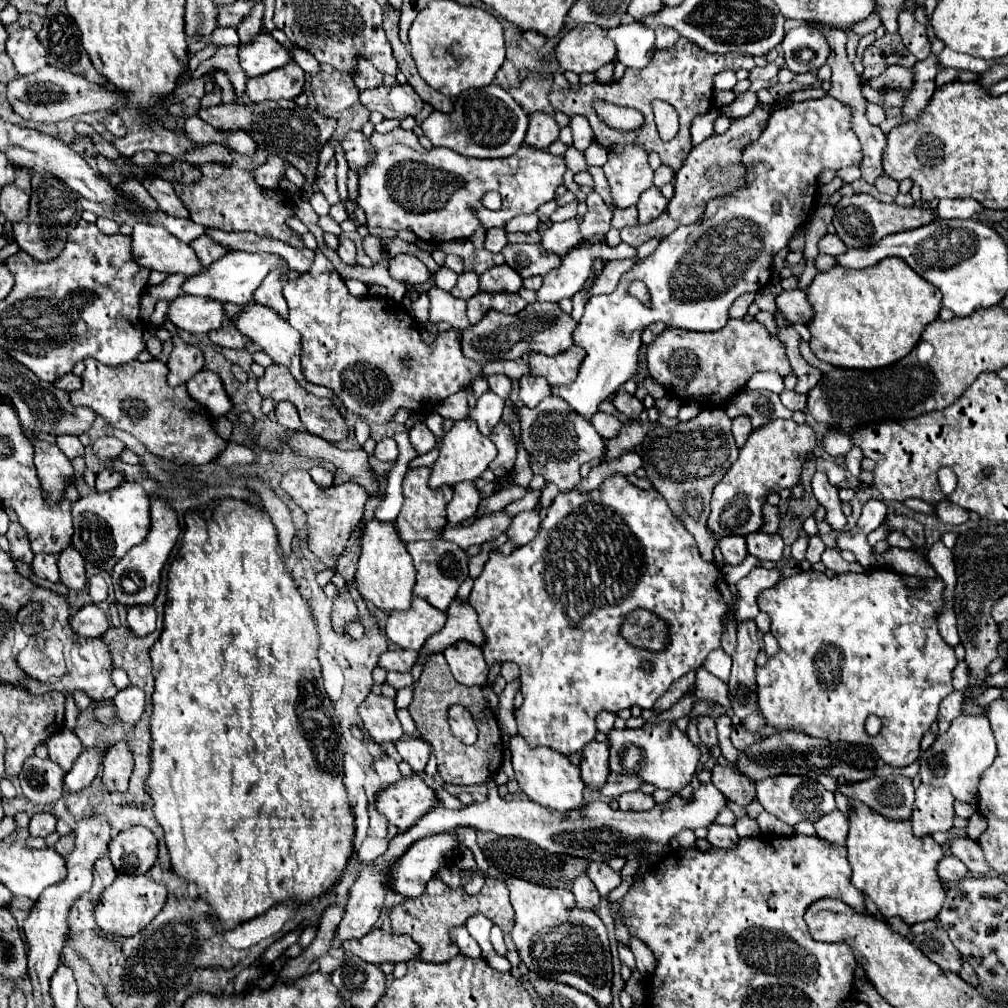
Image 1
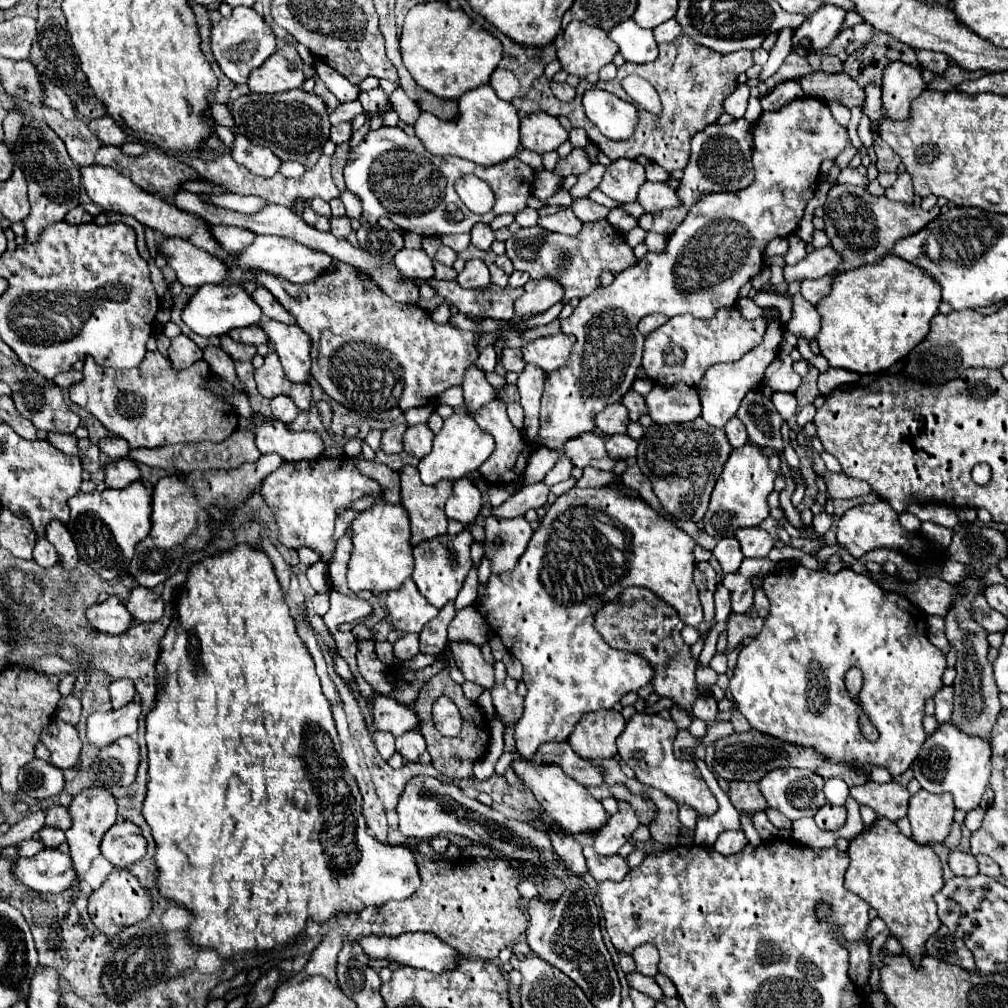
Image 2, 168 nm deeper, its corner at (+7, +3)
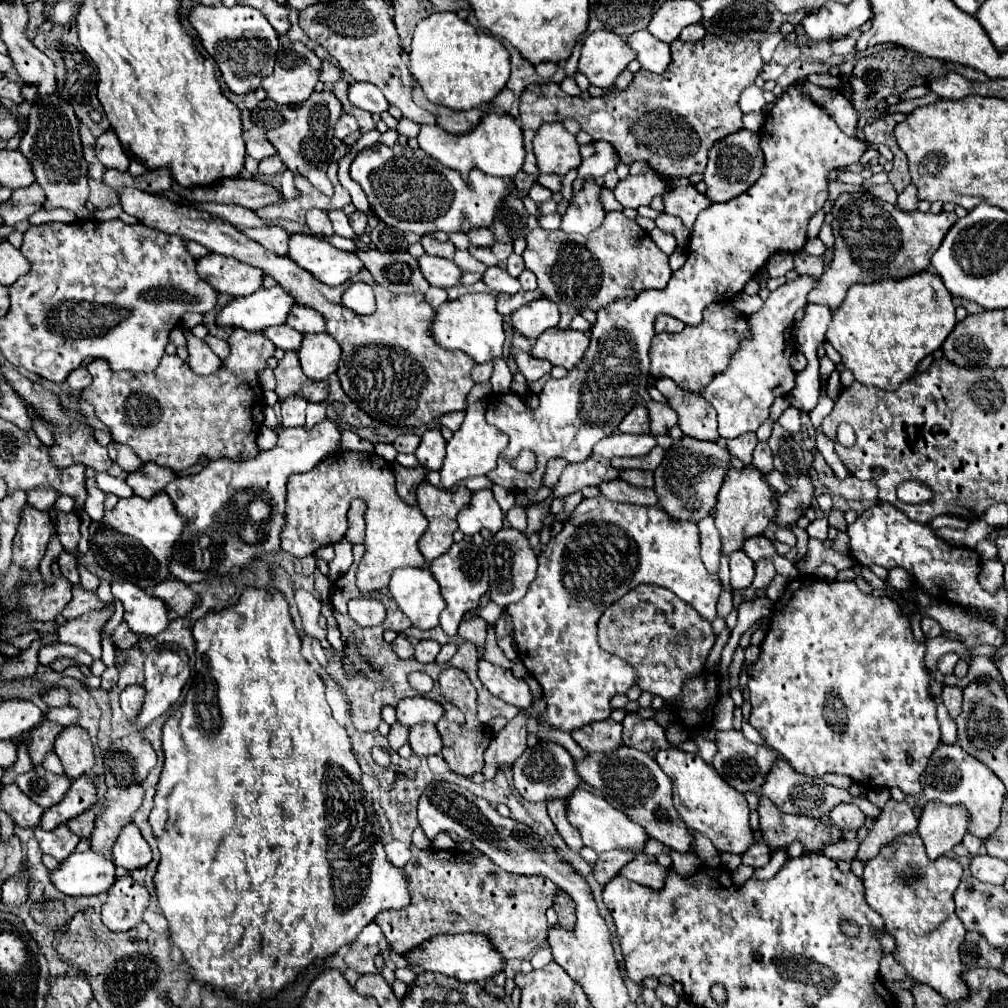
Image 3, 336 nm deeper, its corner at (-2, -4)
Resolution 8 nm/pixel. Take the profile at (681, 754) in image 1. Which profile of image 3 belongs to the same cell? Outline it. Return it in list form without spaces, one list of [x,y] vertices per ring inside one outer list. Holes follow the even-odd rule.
[[[669,746],[667,750],[657,752],[657,764],[671,778],[675,808],[679,808],[679,814],[691,830],[707,836],[719,852],[743,854],[751,844],[755,844],[755,832],[749,824],[747,800],[741,792],[731,788],[709,764],[705,764],[701,756],[687,754],[677,746]]]

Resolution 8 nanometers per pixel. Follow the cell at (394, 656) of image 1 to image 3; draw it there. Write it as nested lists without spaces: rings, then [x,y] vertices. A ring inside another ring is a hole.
[[[421,640],[419,644],[415,644],[415,660],[427,664],[427,662],[435,662],[435,656],[439,654],[441,646],[435,640]]]

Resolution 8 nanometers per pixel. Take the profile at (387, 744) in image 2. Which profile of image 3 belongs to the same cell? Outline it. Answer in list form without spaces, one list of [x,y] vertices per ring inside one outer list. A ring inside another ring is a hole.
[[[395,722],[395,724],[391,726],[387,738],[389,738],[389,746],[391,746],[391,750],[399,750],[399,748],[407,742],[407,728]]]

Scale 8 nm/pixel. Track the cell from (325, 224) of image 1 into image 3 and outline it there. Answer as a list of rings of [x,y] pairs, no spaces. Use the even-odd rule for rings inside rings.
[[[311,210],[311,212],[307,212],[307,226],[309,226],[309,230],[315,236],[333,236],[335,234],[329,216],[323,210]]]

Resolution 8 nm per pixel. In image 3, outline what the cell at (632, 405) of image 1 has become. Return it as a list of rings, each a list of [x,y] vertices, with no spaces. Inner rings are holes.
[[[649,402],[647,404],[649,408],[649,416],[651,416],[651,432],[657,436],[657,434],[667,434],[669,428],[677,426],[679,422],[679,416],[677,412],[669,406],[669,404],[659,404],[659,402]]]

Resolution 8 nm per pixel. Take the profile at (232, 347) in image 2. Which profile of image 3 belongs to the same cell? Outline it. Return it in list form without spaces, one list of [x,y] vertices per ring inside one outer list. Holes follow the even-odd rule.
[[[235,328],[227,340],[229,358],[223,362],[219,372],[211,376],[197,376],[187,362],[179,356],[163,356],[159,368],[149,374],[135,372],[113,372],[107,360],[93,360],[87,368],[93,376],[91,386],[81,392],[81,398],[95,406],[97,418],[109,428],[111,436],[119,444],[127,444],[143,462],[155,462],[159,466],[183,472],[203,458],[217,460],[219,456],[253,458],[259,454],[257,434],[263,426],[263,390],[259,386],[259,372],[267,368],[267,358],[273,356],[275,344],[263,332],[247,332]]]

